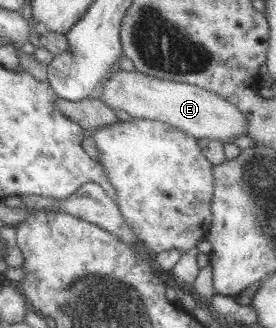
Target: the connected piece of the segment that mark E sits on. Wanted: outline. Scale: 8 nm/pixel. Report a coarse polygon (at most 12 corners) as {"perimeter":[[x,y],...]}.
{"perimeter":[[119,69],[99,99],[113,111],[229,143],[247,130],[224,98]]}

